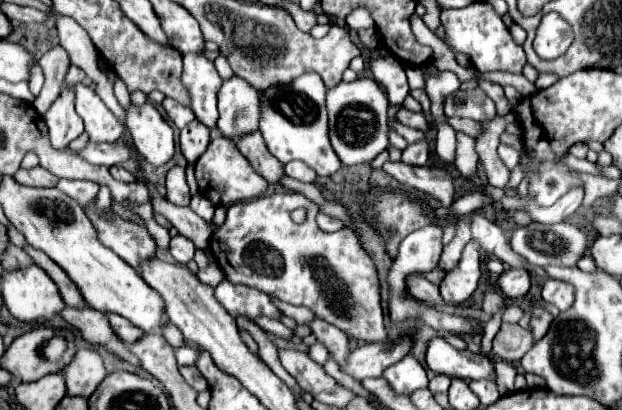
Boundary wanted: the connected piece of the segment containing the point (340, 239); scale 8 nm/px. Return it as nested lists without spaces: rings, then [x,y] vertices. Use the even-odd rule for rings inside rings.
[[[276,190],[272,194],[234,202],[228,206],[226,222],[220,228],[214,228],[210,238],[210,248],[216,256],[218,266],[224,270],[226,278],[232,284],[246,284],[250,288],[262,290],[266,294],[276,294],[280,300],[290,302],[294,306],[306,306],[322,320],[338,326],[350,338],[358,342],[374,342],[374,344],[390,344],[392,338],[384,328],[382,306],[380,306],[380,286],[376,268],[360,246],[358,236],[352,228],[344,226],[338,232],[322,232],[314,220],[314,204],[298,192]],[[304,208],[306,220],[296,224],[290,216],[292,210]]]

